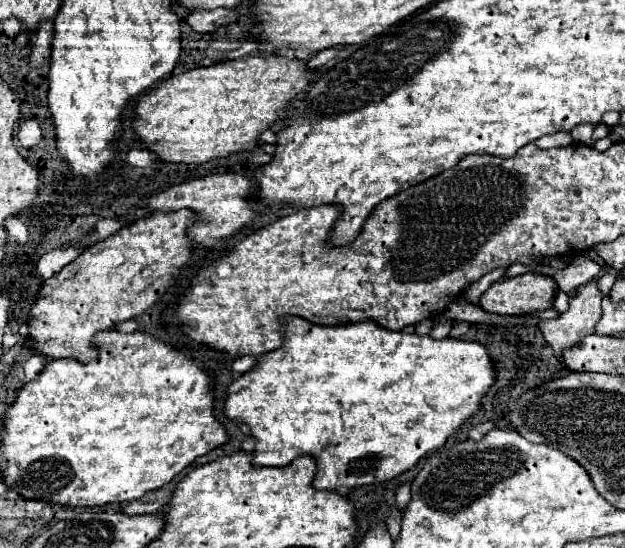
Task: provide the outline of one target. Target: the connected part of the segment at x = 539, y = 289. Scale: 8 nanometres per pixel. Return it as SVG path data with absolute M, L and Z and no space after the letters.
M523 274L501 278L491 284L481 296L481 308L501 316L523 316L537 310L553 308L557 286L555 280L543 274Z

